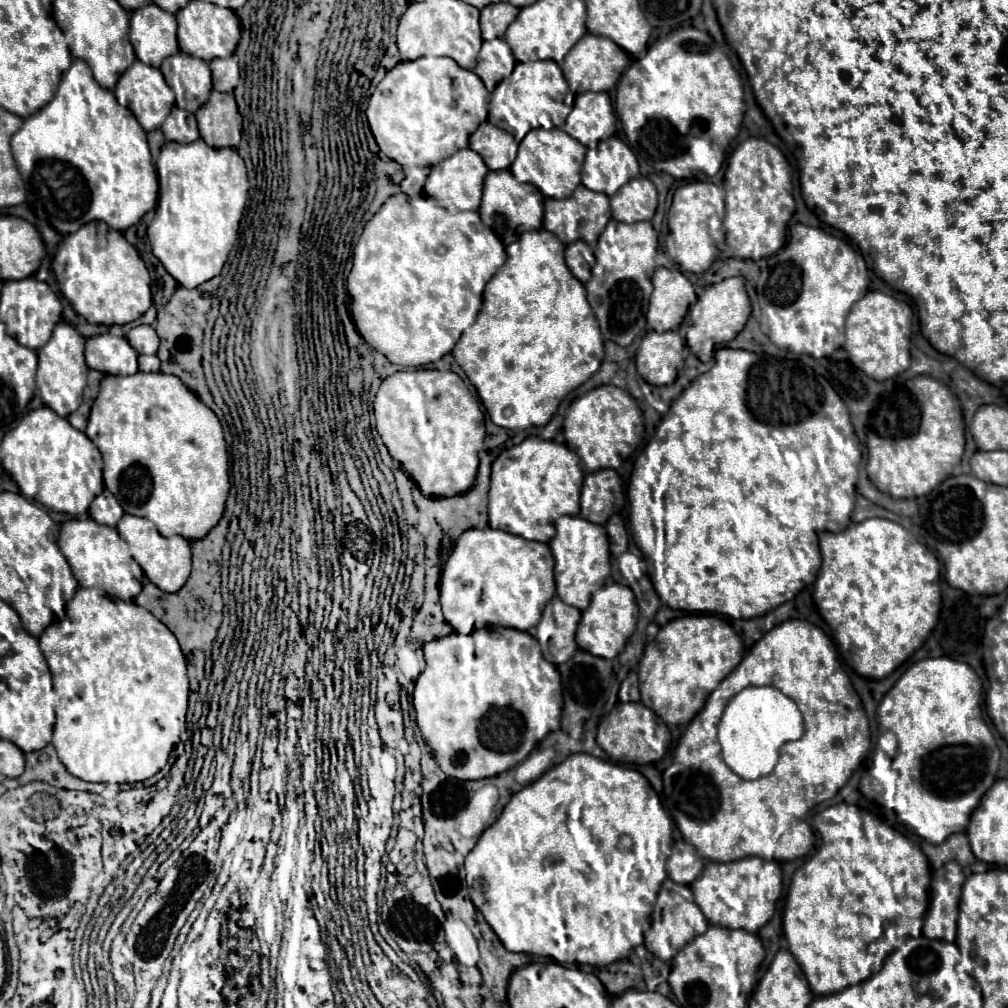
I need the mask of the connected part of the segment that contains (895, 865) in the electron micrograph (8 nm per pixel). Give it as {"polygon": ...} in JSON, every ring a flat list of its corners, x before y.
{"polygon":[[842,802,830,806,824,812,814,814,812,822,822,836,822,846,792,876,782,928,788,949,796,962,800,962,812,992,834,994,866,980,868,972,878,972,890,952,902,946,908,938,918,938,922,934,922,922,930,902,931,868,916,842,854,804]]}

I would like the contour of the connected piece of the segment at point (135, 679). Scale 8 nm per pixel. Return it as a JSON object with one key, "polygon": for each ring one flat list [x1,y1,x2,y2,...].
{"polygon":[[78,588,74,598,66,606,65,618,50,624,44,630,44,634,40,636,40,648,44,652,44,658,49,667,48,672,51,672,50,676,52,676,52,690,54,690,54,696,56,696,54,704,58,704,56,706,56,716,54,711,52,746,56,748,60,762,66,766,66,770,70,774,74,774,76,778,82,778,86,782,132,784,132,782,144,782,144,780,152,778,156,772,160,772,166,766,172,748,180,742,180,732,182,732,184,720,186,720,188,709,188,676,187,661,184,660,184,654,180,650,180,644,178,644,176,636,156,616,152,616,148,610,136,606,134,602,124,602,124,600,118,600,118,598,110,598,100,588]]}

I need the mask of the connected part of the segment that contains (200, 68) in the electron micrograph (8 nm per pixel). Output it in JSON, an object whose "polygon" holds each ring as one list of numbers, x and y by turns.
{"polygon":[[174,54,160,66,164,80,174,90,174,107,196,112,210,96,212,76,208,64,188,54]]}

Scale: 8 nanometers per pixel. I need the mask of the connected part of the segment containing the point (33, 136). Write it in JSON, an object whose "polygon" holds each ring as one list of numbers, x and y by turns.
{"polygon":[[74,60,70,70,64,72,54,100,28,116,22,128,12,136,12,154,22,180,40,192,36,196,44,204,50,224,60,234,72,234,94,220,102,220,110,228,124,232,158,202,158,178,146,136,134,114,120,106,110,90,98,86,90,66,84,60]]}

